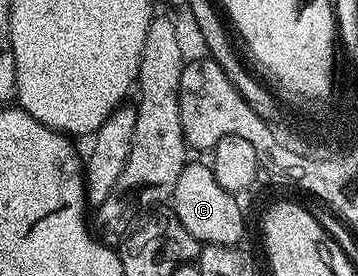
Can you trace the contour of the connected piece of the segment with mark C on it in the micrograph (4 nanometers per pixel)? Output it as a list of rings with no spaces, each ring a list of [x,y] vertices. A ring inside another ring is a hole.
[[[190,161],[180,173],[180,177],[176,177],[172,210],[180,225],[184,225],[184,229],[188,229],[188,233],[192,233],[192,237],[198,240],[199,244],[237,247],[246,235],[246,219],[242,216],[238,199],[239,196],[235,192],[225,191],[220,181],[216,181],[213,166],[209,162]]]

